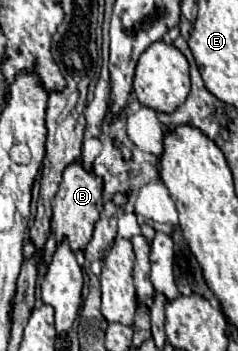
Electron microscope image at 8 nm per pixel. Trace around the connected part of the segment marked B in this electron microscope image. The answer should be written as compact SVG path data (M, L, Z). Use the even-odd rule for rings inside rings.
M81 160L71 162L63 172L63 180L53 204L55 206L53 206L51 228L55 232L57 242L67 238L73 250L83 250L91 240L93 226L99 214L103 212L103 178L97 176L93 170L85 170Z

